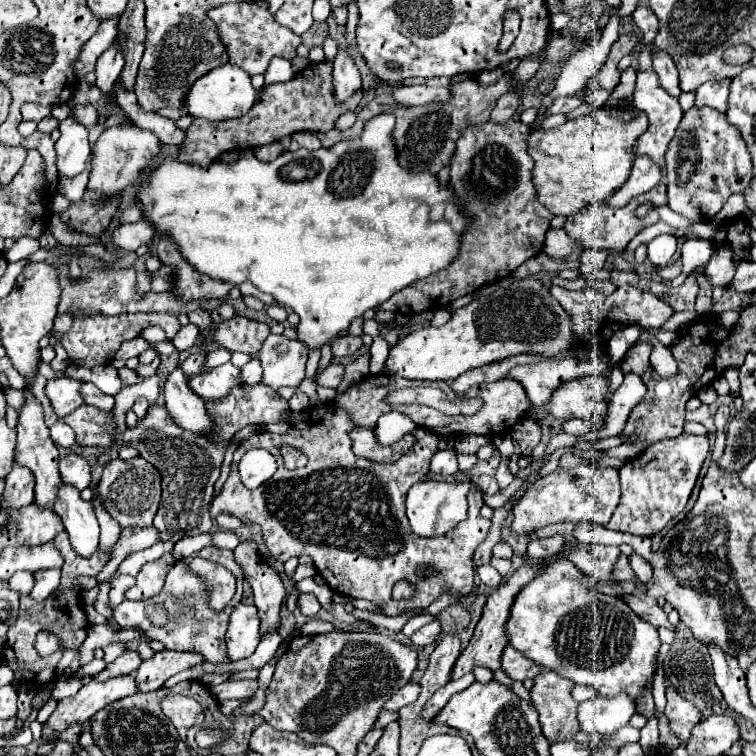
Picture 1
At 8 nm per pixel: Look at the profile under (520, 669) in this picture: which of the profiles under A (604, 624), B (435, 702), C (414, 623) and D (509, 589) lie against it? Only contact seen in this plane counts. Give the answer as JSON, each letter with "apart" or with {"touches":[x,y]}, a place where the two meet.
{"A":{"touches":[525,656]},"B":"apart","C":"apart","D":{"touches":[501,655]}}

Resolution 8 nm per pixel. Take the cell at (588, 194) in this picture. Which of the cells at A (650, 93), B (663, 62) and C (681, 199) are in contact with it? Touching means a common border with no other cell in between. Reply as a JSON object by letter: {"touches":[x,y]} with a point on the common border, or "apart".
{"A":{"touches":[644,129]},"B":"apart","C":"apart"}

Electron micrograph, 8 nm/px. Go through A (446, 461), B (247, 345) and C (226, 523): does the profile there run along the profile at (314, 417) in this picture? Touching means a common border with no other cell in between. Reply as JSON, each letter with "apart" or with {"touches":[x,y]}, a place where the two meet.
{"A":{"touches":[430,461]},"B":"apart","C":{"touches":[229,514]}}

